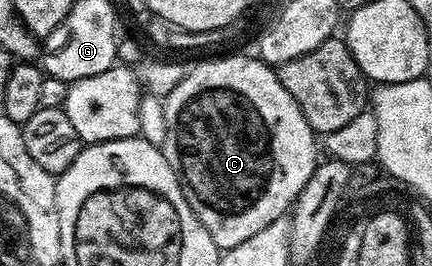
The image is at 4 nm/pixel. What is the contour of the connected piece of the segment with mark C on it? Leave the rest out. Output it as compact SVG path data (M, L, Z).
M222 56L219 60L206 60L203 64L196 66L194 64L184 80L164 96L164 116L167 119L167 140L164 145L166 161L172 166L172 170L182 183L182 193L188 206L192 206L196 218L200 218L204 230L208 230L208 234L212 234L212 242L216 242L219 250L240 246L240 242L252 238L252 234L264 230L264 226L283 219L293 209L294 204L298 201L300 190L304 190L308 178L312 178L314 169L320 163L319 141L318 144L314 141L316 133L304 118L300 106L296 106L296 98L292 98L292 94L288 94L288 90L284 90L277 71L271 65L265 64L260 58L251 56Z

